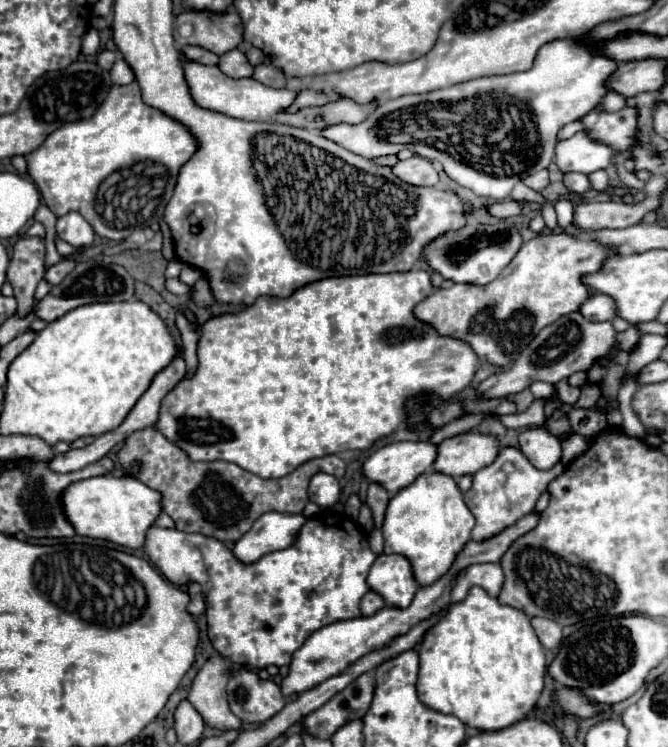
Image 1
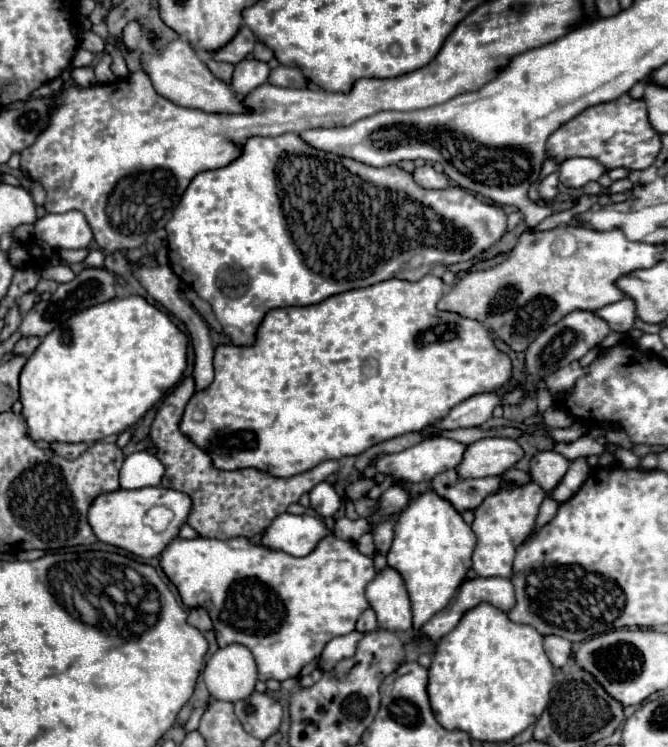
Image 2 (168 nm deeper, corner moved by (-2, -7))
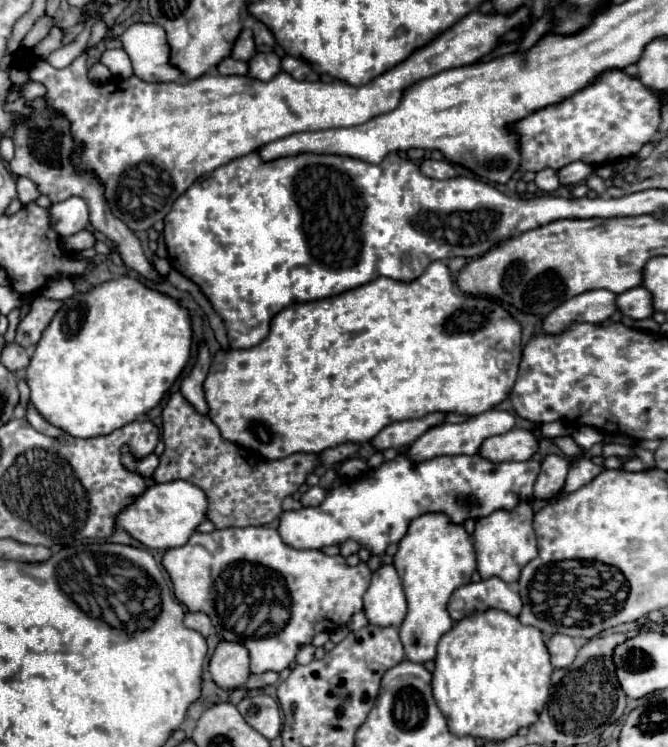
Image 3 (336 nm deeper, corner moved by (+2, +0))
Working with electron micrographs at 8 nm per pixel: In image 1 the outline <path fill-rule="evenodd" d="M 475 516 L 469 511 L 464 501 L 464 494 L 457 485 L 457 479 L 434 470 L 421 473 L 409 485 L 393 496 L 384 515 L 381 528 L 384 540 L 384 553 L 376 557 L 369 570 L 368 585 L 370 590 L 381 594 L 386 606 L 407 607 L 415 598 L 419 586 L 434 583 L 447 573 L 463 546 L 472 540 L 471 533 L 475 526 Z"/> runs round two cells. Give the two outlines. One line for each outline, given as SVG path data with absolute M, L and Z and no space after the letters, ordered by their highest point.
M428 470L390 496L381 528L384 553L407 557L419 586L429 585L447 573L455 556L472 540L475 523L475 516L465 504L457 479L446 473Z
M381 553L369 570L370 590L381 594L386 606L407 607L419 589L409 559L397 553Z

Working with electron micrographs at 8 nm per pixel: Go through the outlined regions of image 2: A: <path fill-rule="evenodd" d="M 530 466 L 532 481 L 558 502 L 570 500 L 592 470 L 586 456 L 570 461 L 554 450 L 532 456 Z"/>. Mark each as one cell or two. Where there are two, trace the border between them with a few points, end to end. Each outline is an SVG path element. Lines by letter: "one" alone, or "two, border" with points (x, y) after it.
A: two, border (570, 461), (564, 475), (549, 494)

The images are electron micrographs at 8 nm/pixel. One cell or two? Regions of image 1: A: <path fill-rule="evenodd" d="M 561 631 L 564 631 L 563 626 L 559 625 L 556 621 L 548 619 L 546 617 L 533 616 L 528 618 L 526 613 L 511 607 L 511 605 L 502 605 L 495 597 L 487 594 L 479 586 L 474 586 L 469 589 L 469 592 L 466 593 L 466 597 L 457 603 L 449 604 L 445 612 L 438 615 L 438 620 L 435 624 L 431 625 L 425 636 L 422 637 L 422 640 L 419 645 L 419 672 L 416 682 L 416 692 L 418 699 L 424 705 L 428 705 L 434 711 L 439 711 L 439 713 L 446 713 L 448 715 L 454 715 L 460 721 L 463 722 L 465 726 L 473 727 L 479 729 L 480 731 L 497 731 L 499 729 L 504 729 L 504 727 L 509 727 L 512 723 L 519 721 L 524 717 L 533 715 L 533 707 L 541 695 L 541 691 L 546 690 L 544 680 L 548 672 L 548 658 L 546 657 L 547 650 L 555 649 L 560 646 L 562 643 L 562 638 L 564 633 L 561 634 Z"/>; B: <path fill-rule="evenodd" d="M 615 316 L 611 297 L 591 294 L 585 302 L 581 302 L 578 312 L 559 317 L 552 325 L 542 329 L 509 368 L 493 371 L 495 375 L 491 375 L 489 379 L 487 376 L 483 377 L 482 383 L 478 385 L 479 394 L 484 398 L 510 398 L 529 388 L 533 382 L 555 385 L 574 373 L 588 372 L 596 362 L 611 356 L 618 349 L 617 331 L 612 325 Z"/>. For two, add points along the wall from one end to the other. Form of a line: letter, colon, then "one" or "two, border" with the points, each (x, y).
A: two, border (530, 618), (529, 622), (533, 632), (546, 650)
B: two, border (578, 312), (588, 320), (611, 321)

